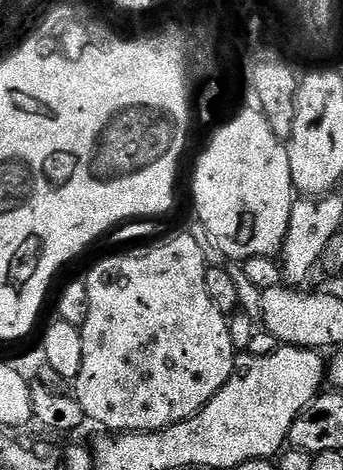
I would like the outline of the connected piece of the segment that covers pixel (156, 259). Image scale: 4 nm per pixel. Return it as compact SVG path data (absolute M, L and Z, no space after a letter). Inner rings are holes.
M182 233L166 243L157 243L146 251L135 252L134 255L109 255L90 269L89 276L84 276L83 282L86 285L90 309L87 312L86 323L80 327L83 337L83 369L79 369L75 380L75 398L90 424L98 423L99 426L106 427L104 430L109 433L161 431L164 427L181 423L184 419L199 413L209 404L211 397L215 397L215 393L219 393L219 389L223 389L223 385L235 374L235 350L229 332L230 320L223 313L219 313L219 309L215 309L215 304L207 293L205 268L203 250L195 241L195 237Z

